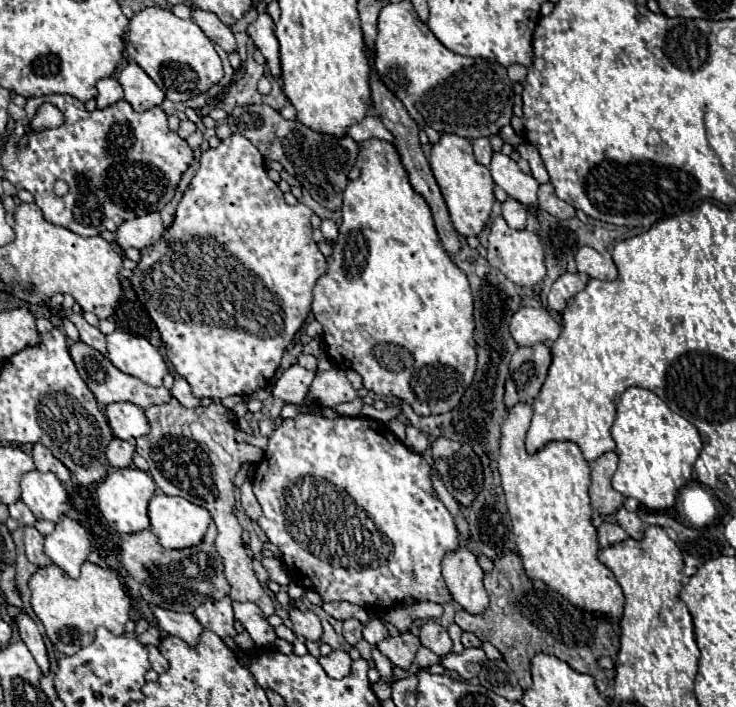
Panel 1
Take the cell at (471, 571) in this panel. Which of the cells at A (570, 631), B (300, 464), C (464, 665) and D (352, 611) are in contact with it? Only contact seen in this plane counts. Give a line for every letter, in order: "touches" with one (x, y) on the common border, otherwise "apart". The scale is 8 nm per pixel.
A: touches (487, 595)
B: touches (443, 576)
C: apart
D: apart

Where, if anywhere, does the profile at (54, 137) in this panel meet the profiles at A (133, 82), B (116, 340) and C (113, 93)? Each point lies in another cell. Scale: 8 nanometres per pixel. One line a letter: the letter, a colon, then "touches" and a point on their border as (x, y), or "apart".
A: touches (135, 109)
B: apart
C: touches (110, 105)

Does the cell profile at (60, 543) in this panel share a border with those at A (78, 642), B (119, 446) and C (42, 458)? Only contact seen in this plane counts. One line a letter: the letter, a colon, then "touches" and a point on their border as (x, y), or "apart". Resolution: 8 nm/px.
A: touches (67, 573)
B: apart
C: apart

